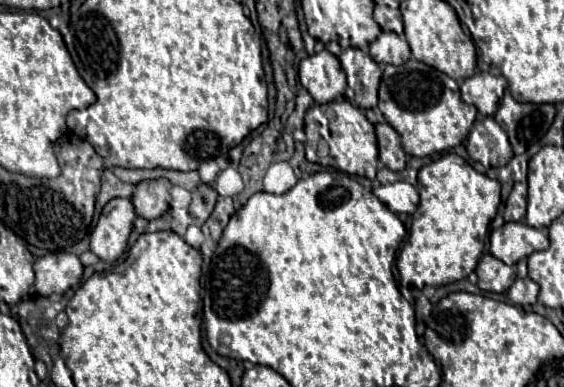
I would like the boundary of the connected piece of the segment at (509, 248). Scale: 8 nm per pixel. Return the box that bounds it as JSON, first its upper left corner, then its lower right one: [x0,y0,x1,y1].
[490,221,548,267]

